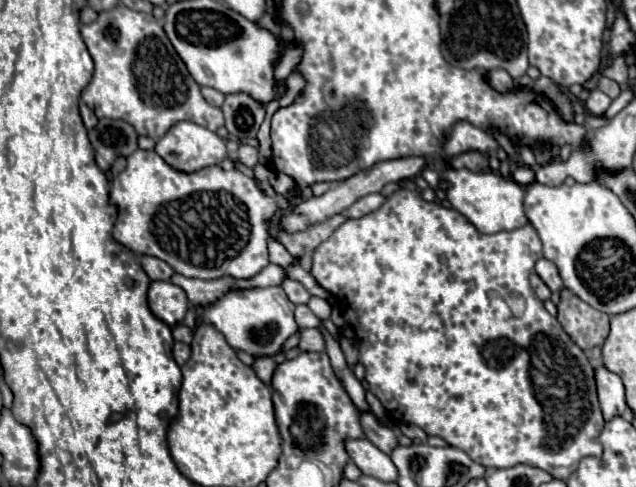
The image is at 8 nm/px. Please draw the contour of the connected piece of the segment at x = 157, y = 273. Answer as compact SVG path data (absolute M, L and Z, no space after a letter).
M142 256L140 262L142 262L142 268L146 270L146 274L150 276L150 280L170 280L170 276L174 274L174 270L166 262L162 262L154 256Z

